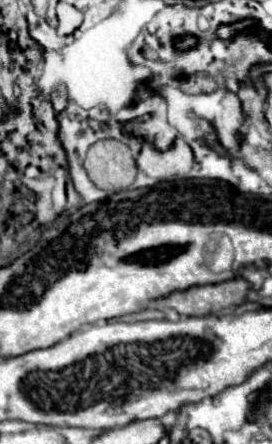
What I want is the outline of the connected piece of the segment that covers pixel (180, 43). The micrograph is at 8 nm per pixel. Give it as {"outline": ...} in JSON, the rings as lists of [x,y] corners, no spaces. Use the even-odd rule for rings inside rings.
{"outline":[[[181,35],[181,37],[175,37],[175,49],[177,51],[187,51],[187,49],[193,49],[199,45],[199,37],[195,35]]]}

